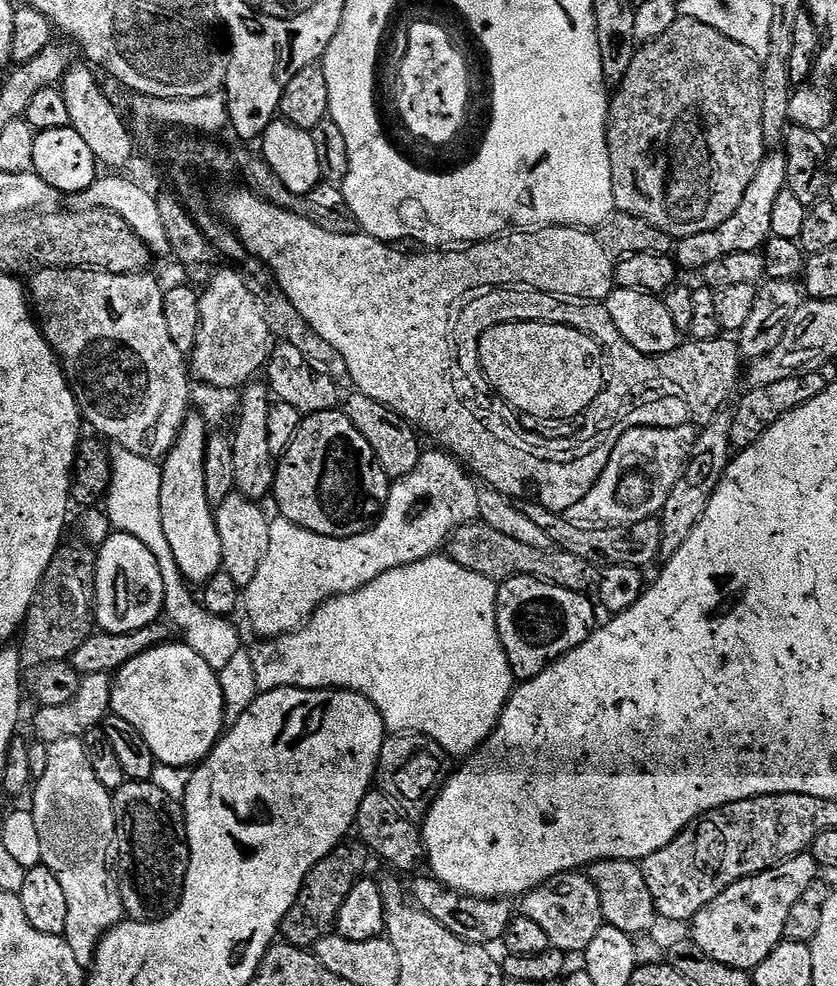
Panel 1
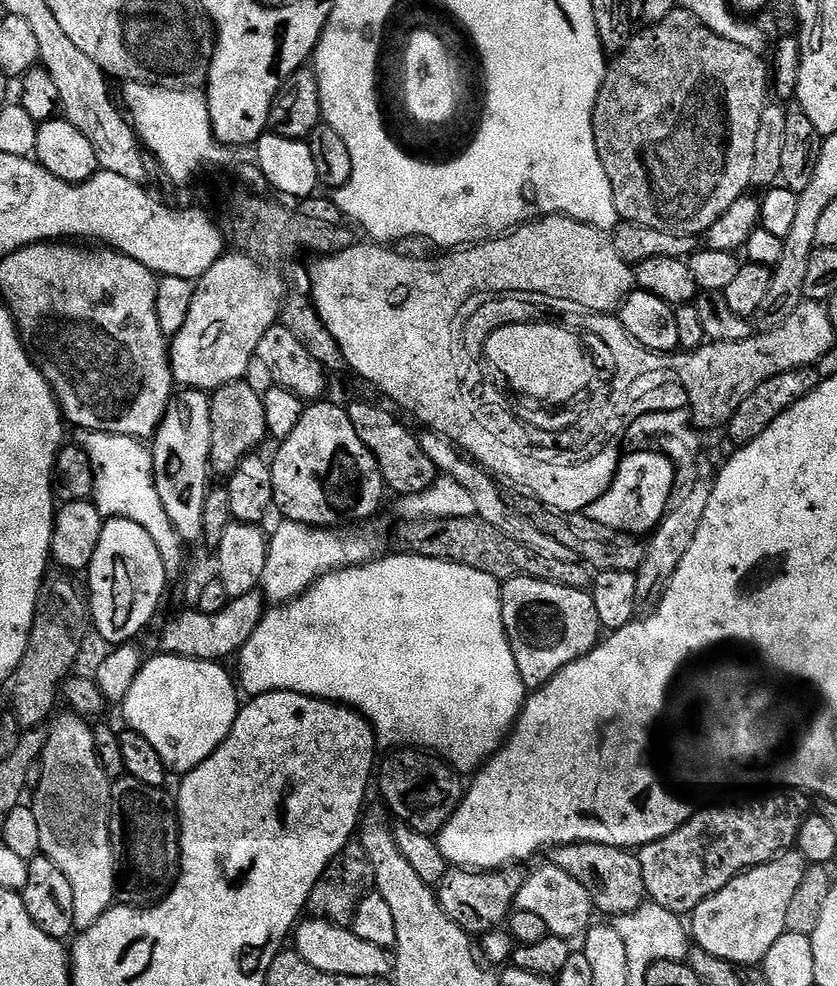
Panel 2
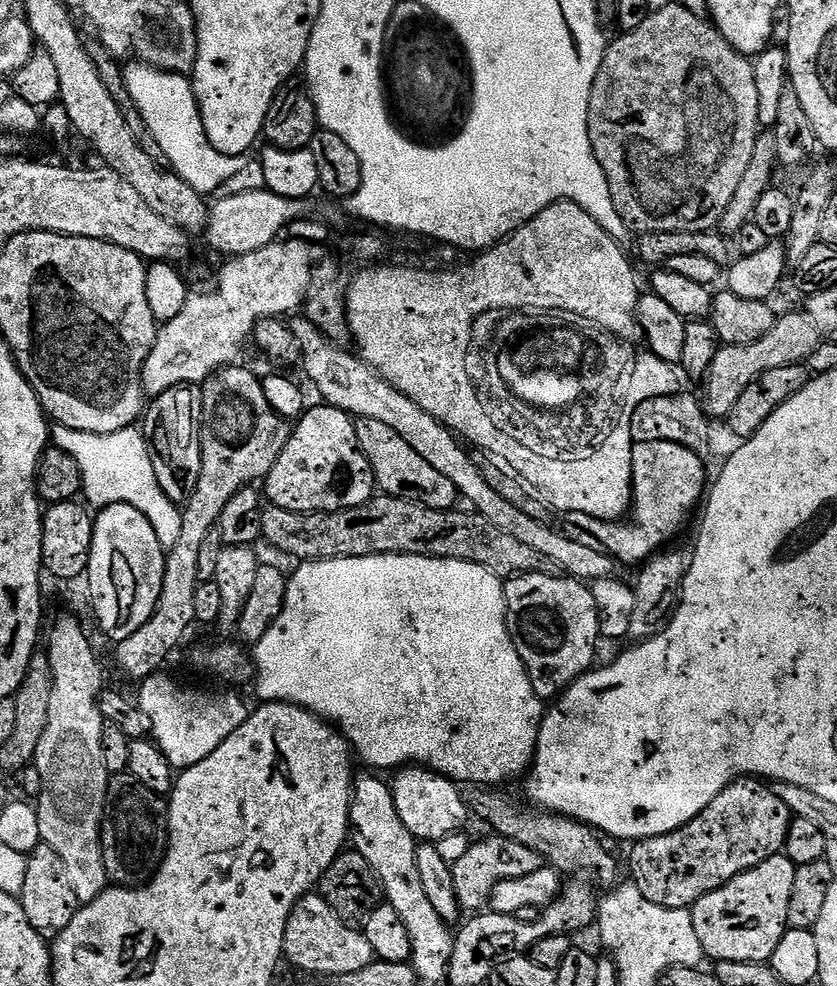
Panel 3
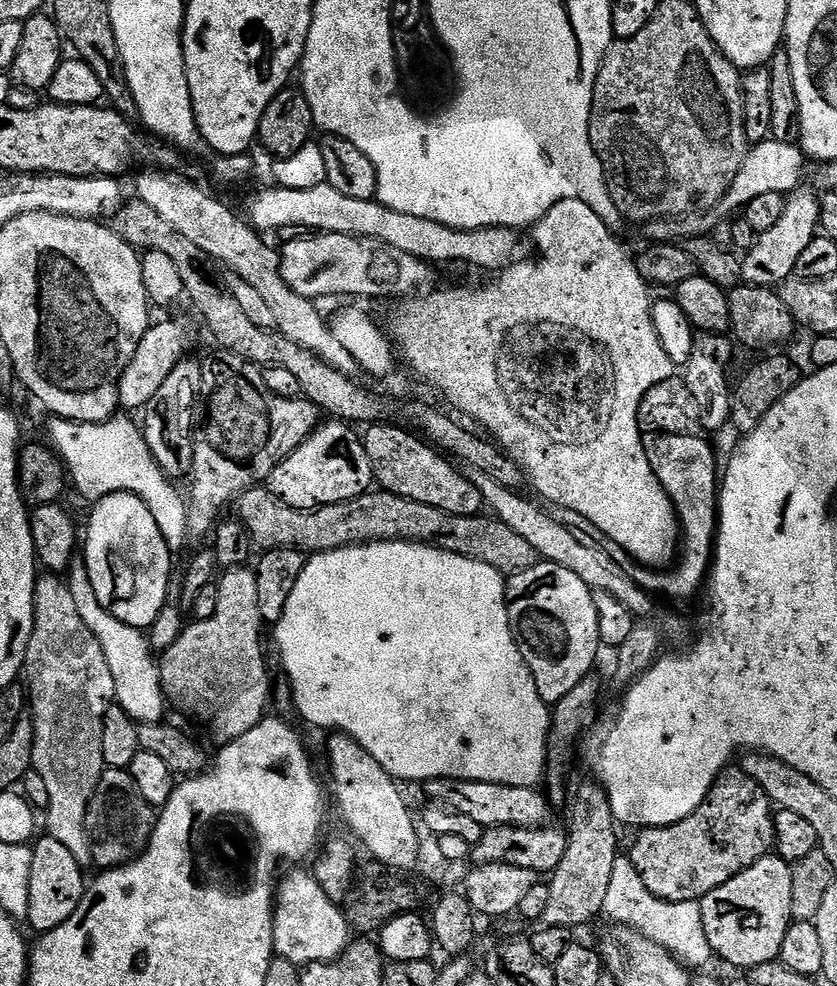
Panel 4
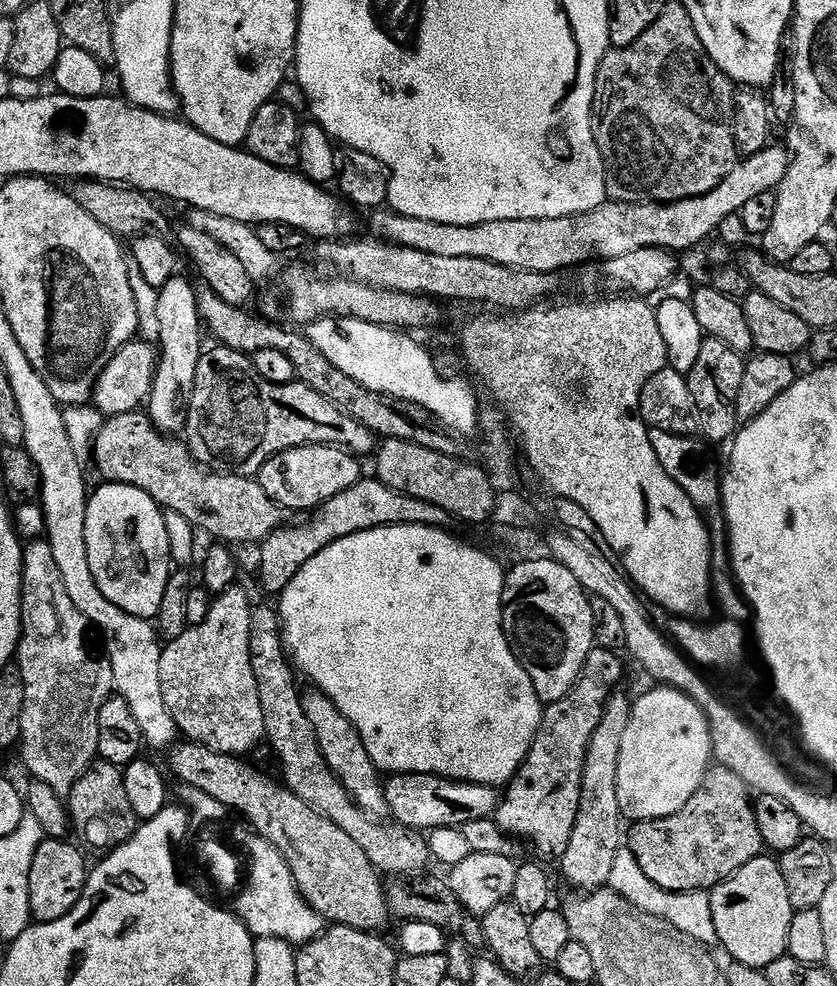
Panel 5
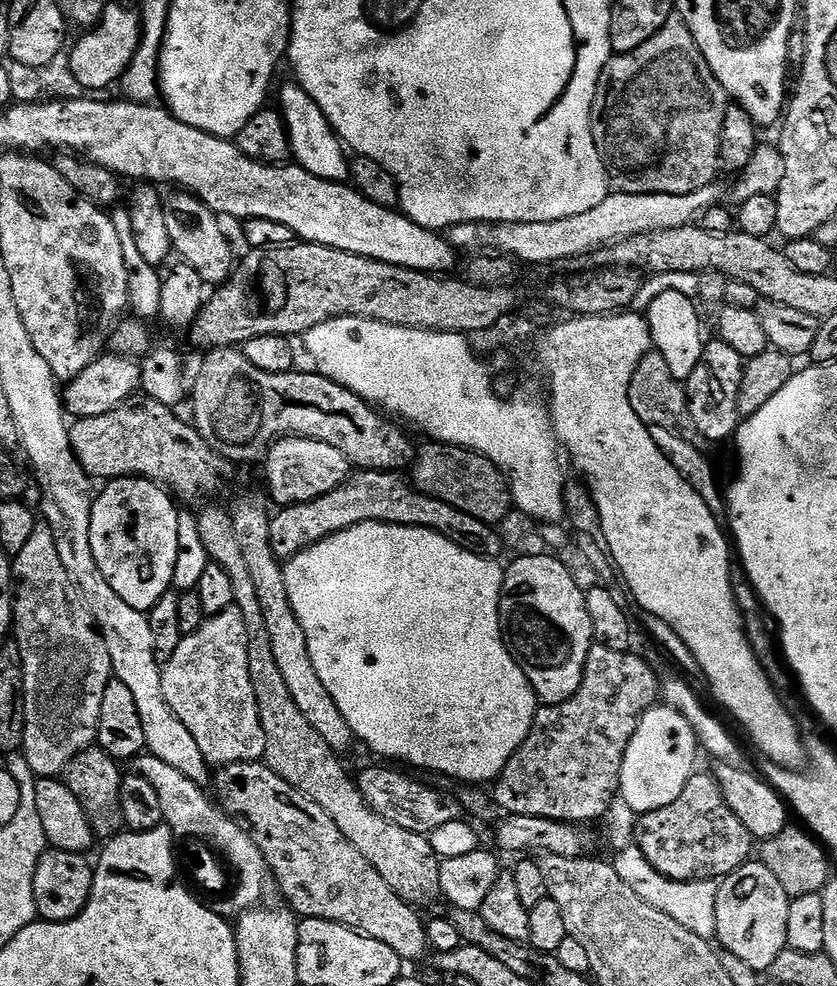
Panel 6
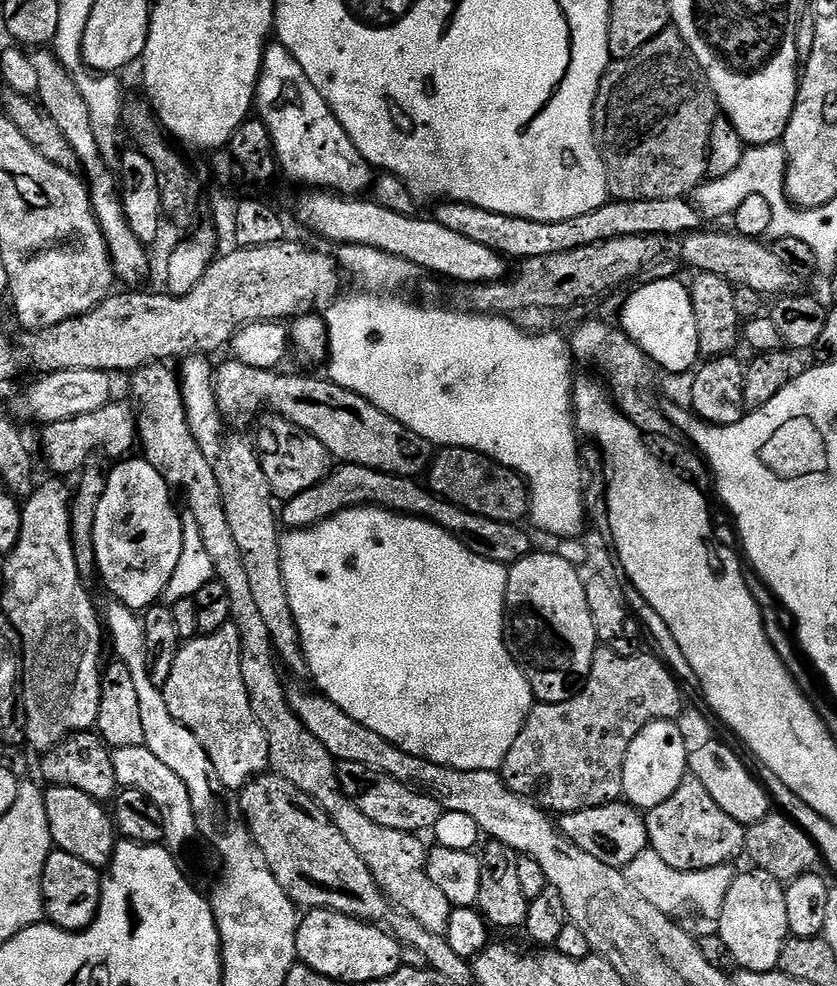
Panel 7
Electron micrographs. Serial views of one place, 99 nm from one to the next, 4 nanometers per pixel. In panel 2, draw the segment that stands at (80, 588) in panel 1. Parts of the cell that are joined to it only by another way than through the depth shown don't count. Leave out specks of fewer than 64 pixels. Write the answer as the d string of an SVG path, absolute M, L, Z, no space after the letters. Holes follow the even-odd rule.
M52 570L40 583L40 597L34 610L30 642L10 681L13 708L11 711L28 730L39 729L53 719L57 711L55 708L56 700L58 704L58 689L75 669L72 667L80 656L80 647L88 636L88 628L90 632L89 601L81 589L81 593L76 589L76 584L71 578L73 577L67 571Z

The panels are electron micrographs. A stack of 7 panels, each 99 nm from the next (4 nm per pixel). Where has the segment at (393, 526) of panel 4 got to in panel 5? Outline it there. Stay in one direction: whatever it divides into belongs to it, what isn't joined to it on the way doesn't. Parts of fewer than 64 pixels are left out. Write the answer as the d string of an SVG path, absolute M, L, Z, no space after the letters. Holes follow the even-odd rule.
M147 411L110 416L94 437L96 462L105 481L132 484L146 490L146 494L150 494L161 508L182 514L193 529L209 532L213 541L229 546L256 546L274 530L285 527L285 509L276 504L266 490L262 490L259 479L206 470L192 455L187 443L180 441L179 444L176 440L179 439L169 439L157 430Z

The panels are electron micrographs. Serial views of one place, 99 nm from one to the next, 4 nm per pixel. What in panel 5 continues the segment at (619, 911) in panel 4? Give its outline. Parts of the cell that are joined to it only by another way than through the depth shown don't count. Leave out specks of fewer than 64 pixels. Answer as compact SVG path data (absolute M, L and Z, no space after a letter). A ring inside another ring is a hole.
M627 846L621 847L618 858L614 858L614 867L610 869L607 887L617 892L638 910L662 918L682 934L686 934L692 940L697 940L699 944L712 946L717 943L709 893L671 892L662 890L662 886L654 886L654 882L650 882L650 878L646 878L646 874L642 874L642 866L638 866L638 858L634 858L634 854Z

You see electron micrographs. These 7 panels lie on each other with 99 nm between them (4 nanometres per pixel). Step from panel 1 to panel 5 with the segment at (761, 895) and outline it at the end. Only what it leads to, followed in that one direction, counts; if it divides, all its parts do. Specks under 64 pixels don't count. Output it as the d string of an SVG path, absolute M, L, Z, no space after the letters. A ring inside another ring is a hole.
M761 854L746 862L742 870L722 881L717 888L711 889L710 910L714 916L714 930L719 947L724 947L731 959L762 970L770 966L770 962L782 958L787 953L794 910L790 906L790 894L786 890L786 878L782 878L779 859Z

